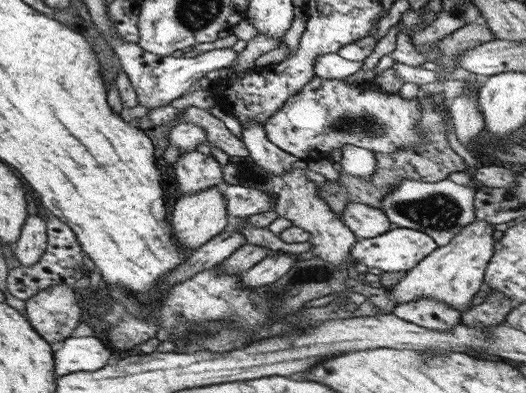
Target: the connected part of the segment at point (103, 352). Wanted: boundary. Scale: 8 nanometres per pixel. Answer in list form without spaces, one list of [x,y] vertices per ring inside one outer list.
[[[94,336],[67,338],[61,348],[52,352],[55,377],[71,372],[95,371],[107,364],[115,353]]]

